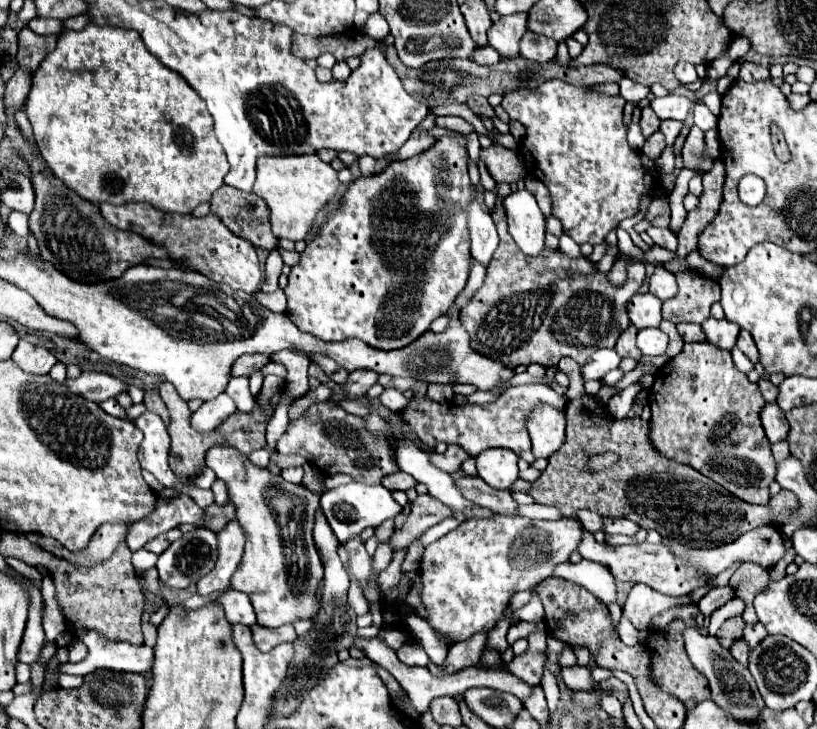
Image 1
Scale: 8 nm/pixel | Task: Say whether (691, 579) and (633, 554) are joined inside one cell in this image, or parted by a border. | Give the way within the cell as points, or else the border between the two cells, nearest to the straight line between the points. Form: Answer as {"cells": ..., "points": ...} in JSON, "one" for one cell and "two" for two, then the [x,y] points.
{"cells":"one","points":[[681,577]]}

